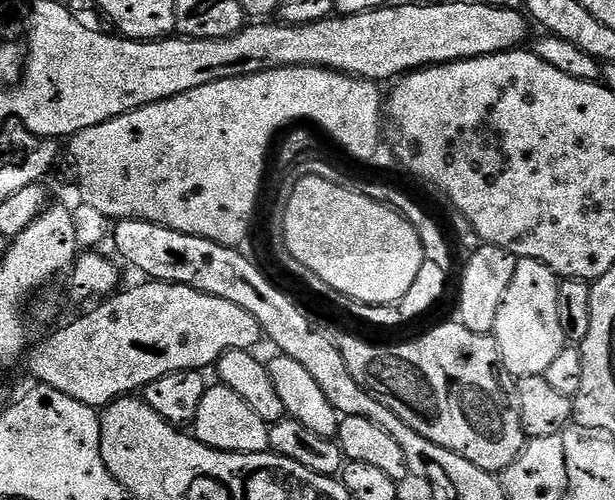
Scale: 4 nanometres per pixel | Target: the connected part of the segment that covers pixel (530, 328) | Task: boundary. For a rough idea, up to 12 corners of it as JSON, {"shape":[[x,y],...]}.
{"shape":[[519,259],[492,333],[514,378],[545,376],[568,341],[560,280]]}

